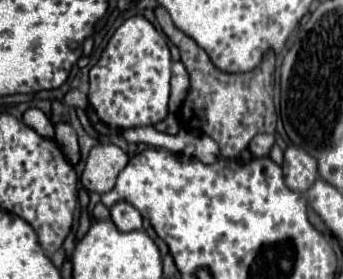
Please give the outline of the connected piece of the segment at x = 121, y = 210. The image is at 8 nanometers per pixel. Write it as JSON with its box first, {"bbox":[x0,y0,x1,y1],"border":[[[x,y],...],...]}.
{"bbox":[111,202,143,232],"border":[[[129,202],[113,204],[111,206],[111,220],[119,232],[133,232],[133,230],[139,230],[143,224],[139,210],[133,208]]]}

